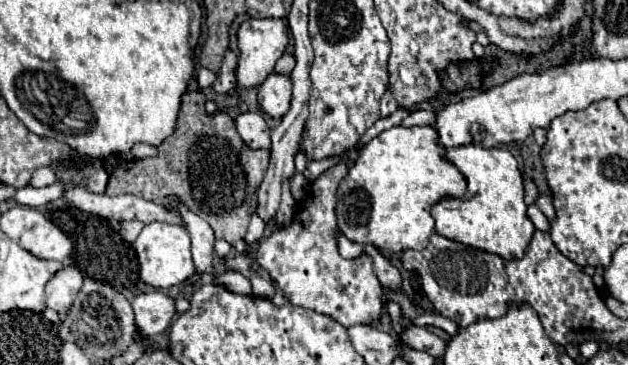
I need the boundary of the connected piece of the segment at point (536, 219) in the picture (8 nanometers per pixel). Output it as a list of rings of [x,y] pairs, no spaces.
[[[534,204],[528,206],[526,214],[528,214],[528,218],[532,220],[532,224],[534,224],[538,230],[544,230],[544,232],[548,230],[548,226],[550,226],[550,224],[548,224],[548,218],[546,218],[546,216],[544,216],[544,214],[534,206]]]

